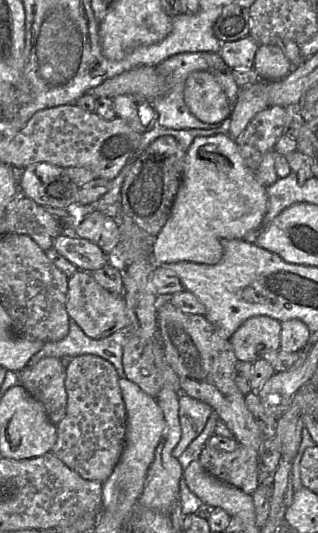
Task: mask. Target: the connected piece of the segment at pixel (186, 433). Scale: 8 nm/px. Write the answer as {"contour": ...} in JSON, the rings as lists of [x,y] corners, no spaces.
{"contour":[[[183,393],[179,394],[178,400],[181,437],[173,450],[173,456],[182,462],[187,447],[202,433],[213,409]]]}

